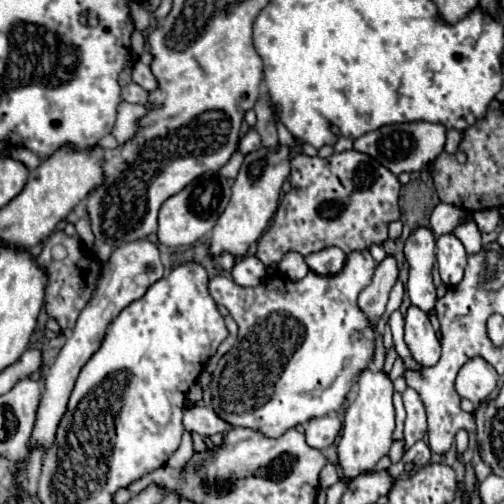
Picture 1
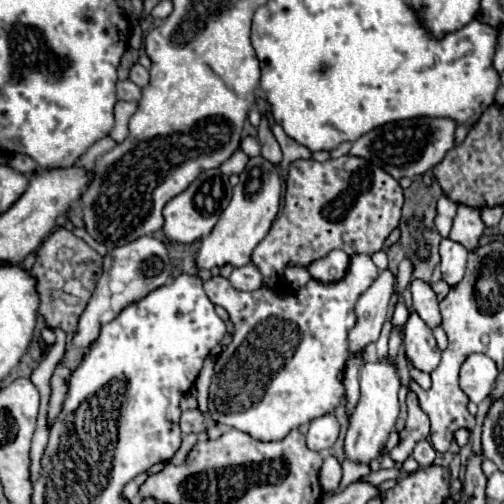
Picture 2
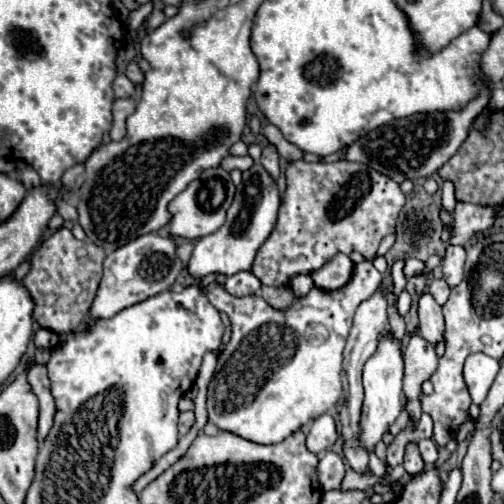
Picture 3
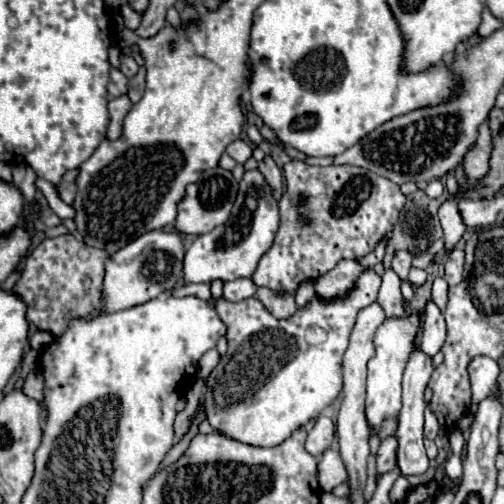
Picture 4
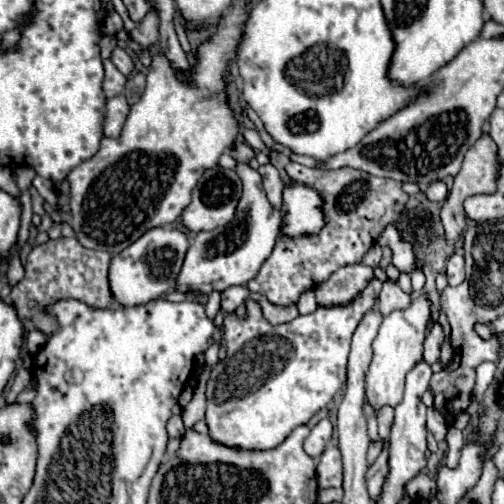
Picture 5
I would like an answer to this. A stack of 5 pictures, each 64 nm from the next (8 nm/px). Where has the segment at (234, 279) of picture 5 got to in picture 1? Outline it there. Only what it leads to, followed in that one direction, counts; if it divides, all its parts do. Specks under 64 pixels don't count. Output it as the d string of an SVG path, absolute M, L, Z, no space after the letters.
M280 146L278 152L268 152L266 148L260 148L246 156L246 160L236 176L236 182L232 186L230 202L212 228L212 234L208 240L208 256L210 258L218 258L224 252L232 254L236 260L244 258L248 254L250 244L258 242L258 238L262 236L262 232L268 228L270 220L276 214L282 184L290 174L288 154L290 154L288 148Z

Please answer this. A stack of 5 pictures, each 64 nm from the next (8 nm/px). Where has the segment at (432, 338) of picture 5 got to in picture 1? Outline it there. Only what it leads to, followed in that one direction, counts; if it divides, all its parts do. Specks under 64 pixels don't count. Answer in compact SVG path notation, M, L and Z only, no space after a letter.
M418 228L404 246L406 260L410 264L410 278L406 284L408 296L414 306L418 306L424 314L436 314L436 286L432 282L432 266L436 262L434 256L434 234L428 228Z

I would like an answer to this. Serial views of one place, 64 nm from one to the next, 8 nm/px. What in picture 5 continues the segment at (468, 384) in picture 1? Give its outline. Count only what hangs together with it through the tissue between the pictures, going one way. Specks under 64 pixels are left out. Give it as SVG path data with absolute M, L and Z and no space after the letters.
M484 362L484 364L480 364L480 368L476 370L476 384L474 384L474 392L472 392L476 402L482 400L486 388L490 386L490 382L492 382L492 378L494 378L494 372L496 372L496 364L494 364L494 362Z

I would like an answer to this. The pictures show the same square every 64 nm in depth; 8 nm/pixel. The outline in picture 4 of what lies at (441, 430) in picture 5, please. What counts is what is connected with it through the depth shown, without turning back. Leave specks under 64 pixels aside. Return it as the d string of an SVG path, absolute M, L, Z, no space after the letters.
M428 408L426 410L426 424L424 424L424 434L426 434L426 438L436 438L438 434L440 434L440 424L438 424L438 418L436 418L436 414Z

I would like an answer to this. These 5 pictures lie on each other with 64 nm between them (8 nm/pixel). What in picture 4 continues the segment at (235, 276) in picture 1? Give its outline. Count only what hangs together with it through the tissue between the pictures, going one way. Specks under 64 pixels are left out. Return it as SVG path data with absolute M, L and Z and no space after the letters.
M232 280L228 284L224 284L224 294L222 298L228 302L240 302L244 298L250 298L256 294L256 286L252 284L252 280Z

